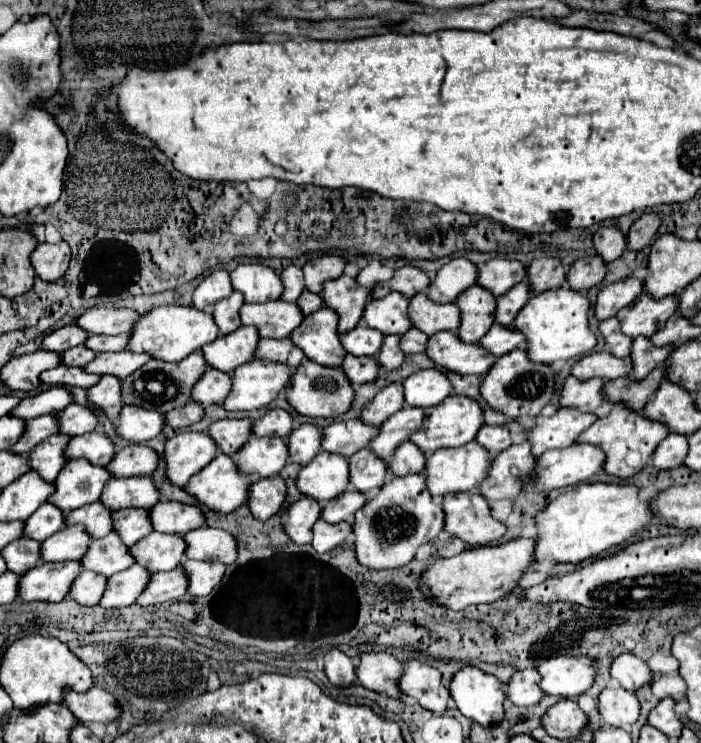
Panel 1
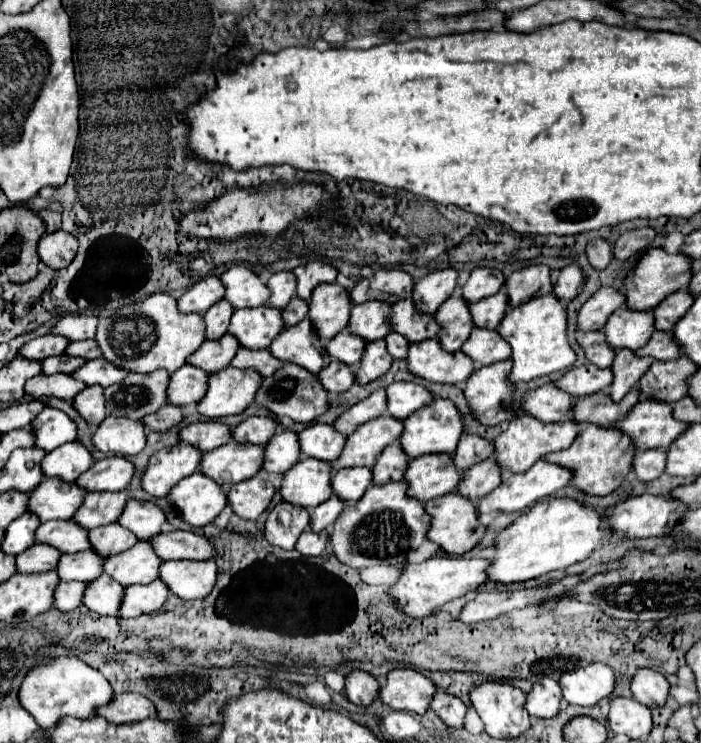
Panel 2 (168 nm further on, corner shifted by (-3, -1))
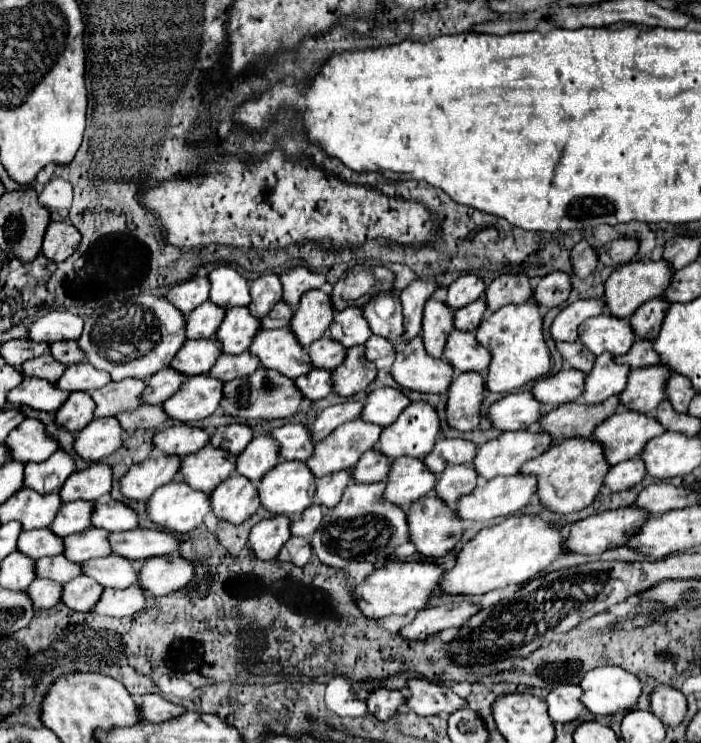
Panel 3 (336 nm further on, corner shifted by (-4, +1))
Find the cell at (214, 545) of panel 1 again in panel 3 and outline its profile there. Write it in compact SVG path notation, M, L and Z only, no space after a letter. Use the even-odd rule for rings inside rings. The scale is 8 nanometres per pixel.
M132 529L122 533L112 533L110 545L114 553L132 561L170 555L180 549L180 541L172 533L154 531L154 529Z

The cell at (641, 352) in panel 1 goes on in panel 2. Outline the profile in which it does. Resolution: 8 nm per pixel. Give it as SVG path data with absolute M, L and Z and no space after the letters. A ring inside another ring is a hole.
M619 349L611 371L613 371L613 383L609 387L609 397L613 401L621 401L623 395L637 385L637 381L641 379L641 375L649 369L649 365L653 363L653 359L649 357L637 357L633 351L629 349Z

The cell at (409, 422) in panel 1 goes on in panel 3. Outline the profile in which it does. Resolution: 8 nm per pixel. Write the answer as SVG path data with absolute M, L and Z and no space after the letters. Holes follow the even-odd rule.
M362 419L340 425L338 429L334 429L334 433L330 433L330 437L316 443L314 457L310 457L308 461L310 471L316 477L324 477L354 467L358 463L358 457L374 449L380 433L380 425Z

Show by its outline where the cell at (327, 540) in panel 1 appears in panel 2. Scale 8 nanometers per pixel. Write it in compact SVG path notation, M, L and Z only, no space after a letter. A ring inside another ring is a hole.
M303 531L297 539L297 545L295 549L301 553L301 555L307 555L307 557L317 557L325 551L325 545L327 545L327 533L321 531L321 533L313 533L313 531Z

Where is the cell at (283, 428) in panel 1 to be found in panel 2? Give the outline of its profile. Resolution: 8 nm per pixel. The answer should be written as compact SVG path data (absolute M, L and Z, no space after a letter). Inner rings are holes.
M247 417L235 429L231 429L231 439L237 443L265 445L275 433L275 421L271 417Z

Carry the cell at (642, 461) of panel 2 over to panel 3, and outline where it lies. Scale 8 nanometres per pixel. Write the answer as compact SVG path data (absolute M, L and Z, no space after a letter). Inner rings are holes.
M628 459L614 467L610 467L610 475L606 475L604 485L610 491L624 491L638 485L646 475L646 465L642 459Z

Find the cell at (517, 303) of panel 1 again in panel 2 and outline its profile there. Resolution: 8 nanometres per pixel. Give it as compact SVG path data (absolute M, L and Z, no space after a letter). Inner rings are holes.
M499 291L493 297L485 297L477 303L471 305L471 317L475 321L477 327L481 329L497 329L499 321L503 319L505 311L507 311L507 295L503 291Z

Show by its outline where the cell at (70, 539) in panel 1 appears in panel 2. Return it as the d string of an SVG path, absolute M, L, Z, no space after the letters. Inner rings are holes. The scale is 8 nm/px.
M35 543L33 547L25 549L23 553L19 553L15 557L15 563L17 563L17 573L23 573L23 575L39 575L39 573L45 573L53 567L57 567L57 559L61 557L61 553L49 545L41 545L41 543Z

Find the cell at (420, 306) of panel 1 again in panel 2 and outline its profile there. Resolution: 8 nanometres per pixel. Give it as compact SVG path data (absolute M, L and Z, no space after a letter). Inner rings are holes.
M401 299L391 305L389 327L403 335L409 343L419 343L423 339L433 339L441 331L433 315L419 313L413 305L413 299Z

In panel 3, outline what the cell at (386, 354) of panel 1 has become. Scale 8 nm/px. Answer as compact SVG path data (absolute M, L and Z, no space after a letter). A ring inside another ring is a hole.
M364 345L348 349L346 361L332 373L334 391L342 397L352 397L364 391L376 379L376 365L364 357Z

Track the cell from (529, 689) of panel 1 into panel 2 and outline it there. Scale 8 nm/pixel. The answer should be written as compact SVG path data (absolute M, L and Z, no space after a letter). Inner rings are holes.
M545 677L543 683L535 683L531 693L527 693L525 707L535 719L551 719L559 715L563 707L561 685L551 677Z

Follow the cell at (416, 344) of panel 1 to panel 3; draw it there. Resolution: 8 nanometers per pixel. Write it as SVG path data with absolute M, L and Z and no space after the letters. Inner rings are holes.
M372 335L370 341L366 341L364 345L366 345L366 357L370 361L378 361L384 357L396 357L396 347L390 341L386 341L384 337Z

